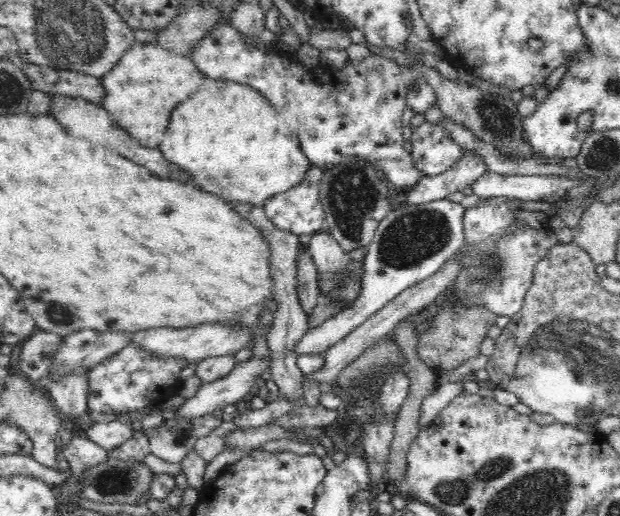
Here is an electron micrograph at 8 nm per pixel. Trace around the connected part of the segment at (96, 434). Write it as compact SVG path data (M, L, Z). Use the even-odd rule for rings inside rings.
M117 420L95 422L84 427L82 431L82 434L89 438L89 441L107 452L117 449L119 445L131 437L132 433L131 424Z

